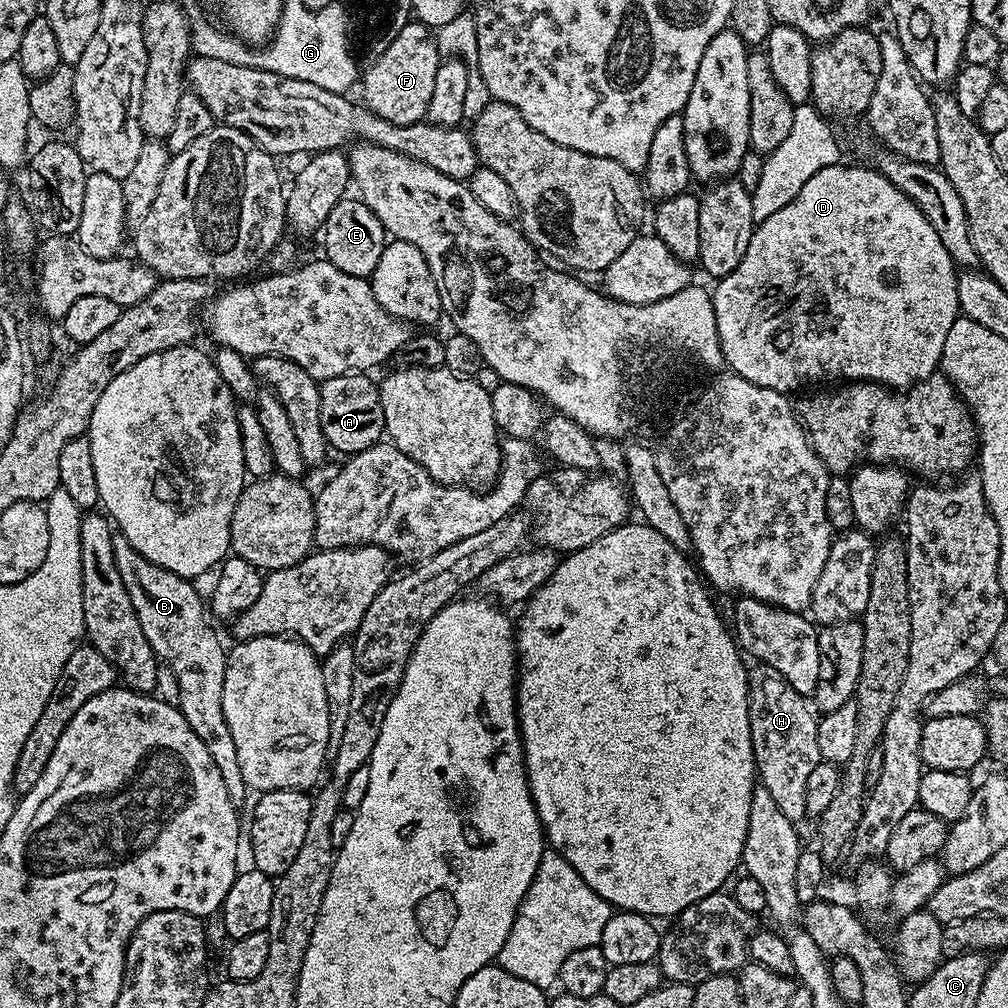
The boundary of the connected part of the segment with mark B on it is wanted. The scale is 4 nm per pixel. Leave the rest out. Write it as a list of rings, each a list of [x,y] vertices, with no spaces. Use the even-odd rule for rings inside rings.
[[[114,535],[114,560],[118,562],[118,574],[122,574],[122,584],[126,586],[126,594],[130,594],[130,602],[134,602],[134,610],[138,614],[138,622],[142,622],[142,634],[146,634],[146,642],[154,650],[157,661],[169,664],[174,670],[174,678],[178,678],[180,691],[179,710],[190,722],[194,734],[202,738],[202,746],[214,758],[214,766],[218,766],[218,774],[222,774],[222,782],[226,782],[226,790],[233,802],[240,802],[250,792],[242,778],[242,766],[238,766],[238,749],[234,746],[234,734],[230,734],[230,726],[226,726],[226,714],[222,710],[222,682],[226,682],[226,666],[228,658],[226,647],[216,637],[214,629],[208,625],[209,613],[206,611],[206,600],[196,593],[196,588],[187,576],[179,576],[162,566],[156,566],[138,552],[125,536]]]

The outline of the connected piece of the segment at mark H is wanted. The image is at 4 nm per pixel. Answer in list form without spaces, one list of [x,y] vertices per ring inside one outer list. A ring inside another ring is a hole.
[[[756,666],[751,669],[748,682],[748,709],[750,710],[750,734],[752,735],[752,749],[756,755],[756,770],[759,783],[766,790],[770,790],[778,810],[786,814],[794,822],[800,822],[808,816],[806,810],[806,782],[822,761],[818,754],[818,734],[816,733],[817,713],[810,707],[809,701],[794,686],[782,678],[772,668]]]

